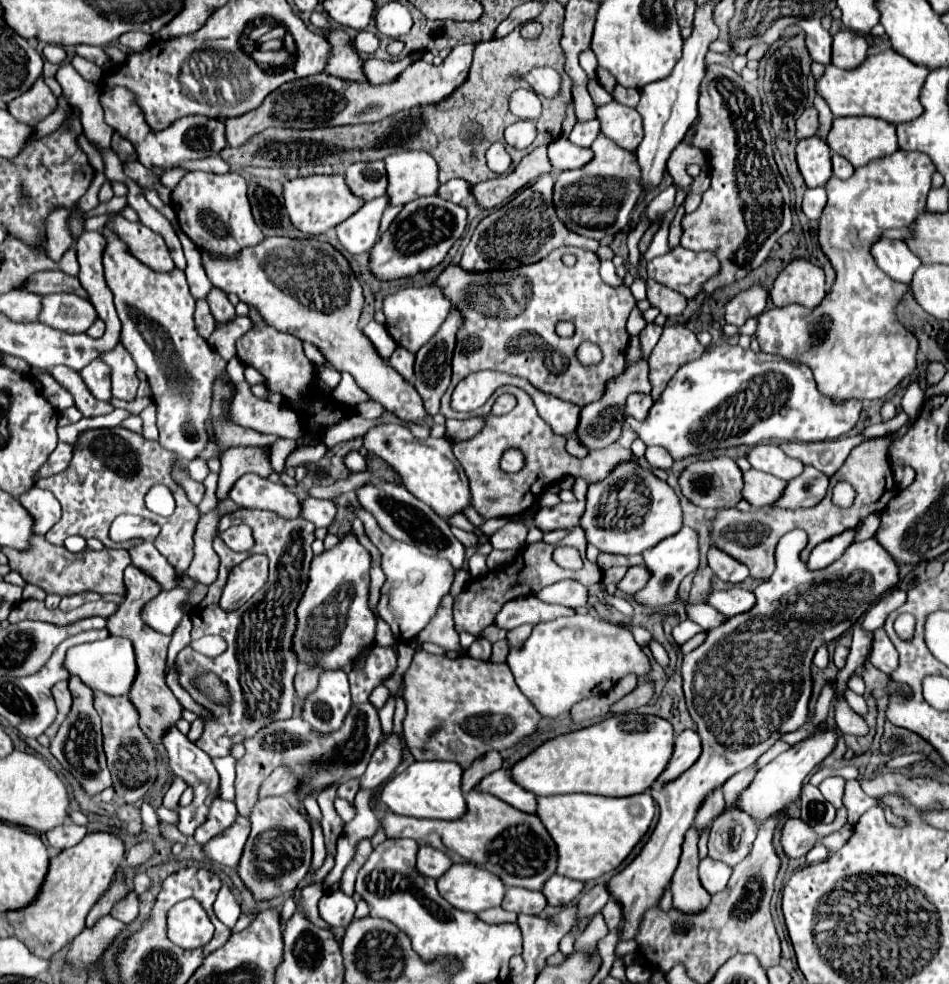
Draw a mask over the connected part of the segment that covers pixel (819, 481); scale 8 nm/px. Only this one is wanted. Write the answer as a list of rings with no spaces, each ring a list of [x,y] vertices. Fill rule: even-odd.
[[[805,466],[805,470],[791,478],[781,494],[781,498],[767,506],[767,508],[783,508],[783,510],[797,510],[797,508],[811,508],[817,506],[827,494],[829,478],[821,474],[813,466]]]

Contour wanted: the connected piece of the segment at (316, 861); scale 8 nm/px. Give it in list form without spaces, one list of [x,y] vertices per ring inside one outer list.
[[[313,824],[313,866],[319,868],[325,860],[325,844],[323,844],[323,832],[319,826]]]

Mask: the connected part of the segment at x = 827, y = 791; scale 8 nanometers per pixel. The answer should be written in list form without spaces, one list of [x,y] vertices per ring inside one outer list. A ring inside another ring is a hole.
[[[831,776],[825,778],[819,786],[821,794],[835,806],[835,800],[843,800],[843,792],[845,792],[845,778],[841,776]]]

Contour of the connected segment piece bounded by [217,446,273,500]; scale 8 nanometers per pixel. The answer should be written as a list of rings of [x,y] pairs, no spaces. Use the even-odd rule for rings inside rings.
[[[251,446],[229,448],[221,458],[217,500],[225,500],[233,484],[247,472],[261,472],[261,476],[267,478],[273,470],[269,460],[265,460],[265,454],[261,452],[261,448],[251,448]]]

